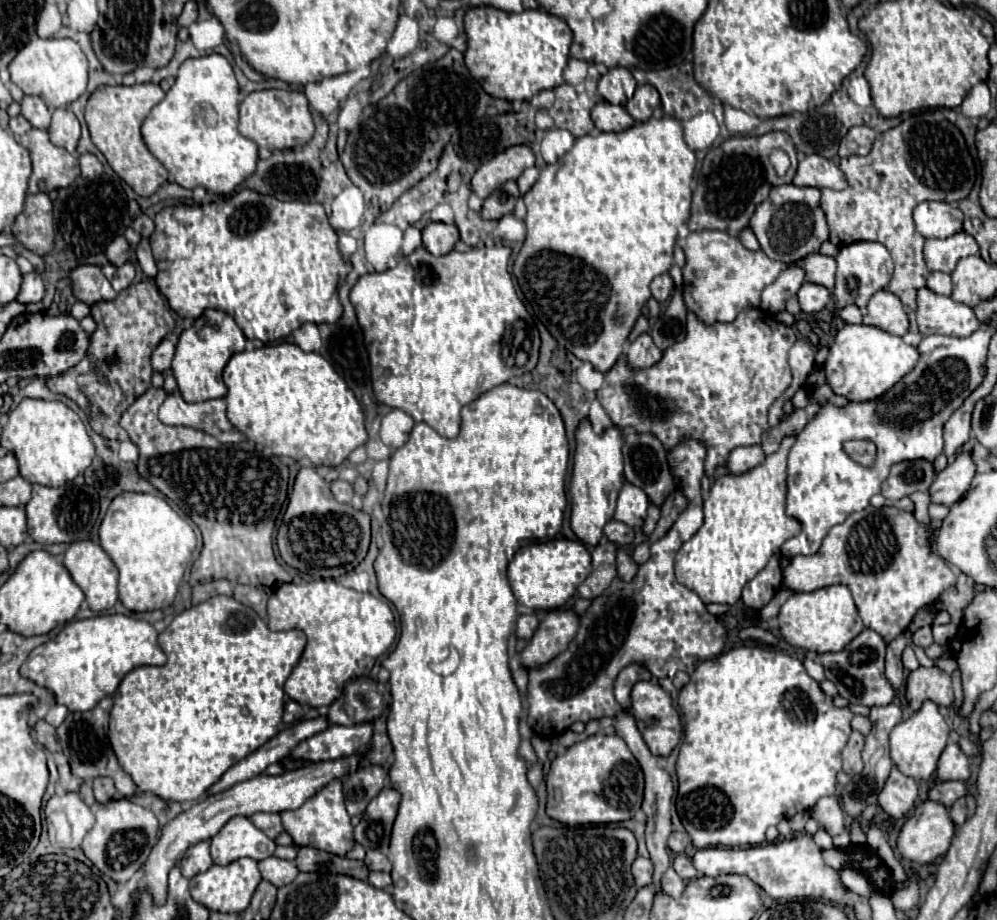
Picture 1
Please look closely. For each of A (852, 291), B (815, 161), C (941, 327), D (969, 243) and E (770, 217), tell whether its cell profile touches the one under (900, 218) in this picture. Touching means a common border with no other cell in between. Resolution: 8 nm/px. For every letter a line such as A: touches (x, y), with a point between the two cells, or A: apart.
A: touches (885, 247)
B: touches (840, 189)
C: touches (916, 297)
D: touches (924, 257)
E: touches (824, 214)

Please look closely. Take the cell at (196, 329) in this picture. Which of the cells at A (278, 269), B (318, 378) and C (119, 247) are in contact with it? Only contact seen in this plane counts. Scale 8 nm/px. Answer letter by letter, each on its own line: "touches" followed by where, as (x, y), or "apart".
A: touches (225, 313)
B: touches (223, 370)
C: apart

